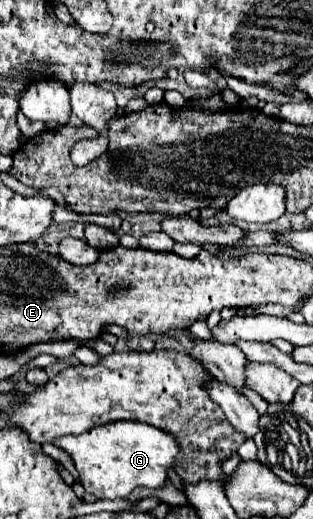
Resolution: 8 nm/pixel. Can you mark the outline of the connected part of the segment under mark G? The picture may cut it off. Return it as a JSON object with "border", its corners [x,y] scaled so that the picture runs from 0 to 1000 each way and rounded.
{"border":[[[415,809],[351,813],[249,840],[198,840],[173,855],[230,879],[275,948],[345,963],[409,960],[435,940],[518,940],[575,875],[569,852],[530,829]]]}

